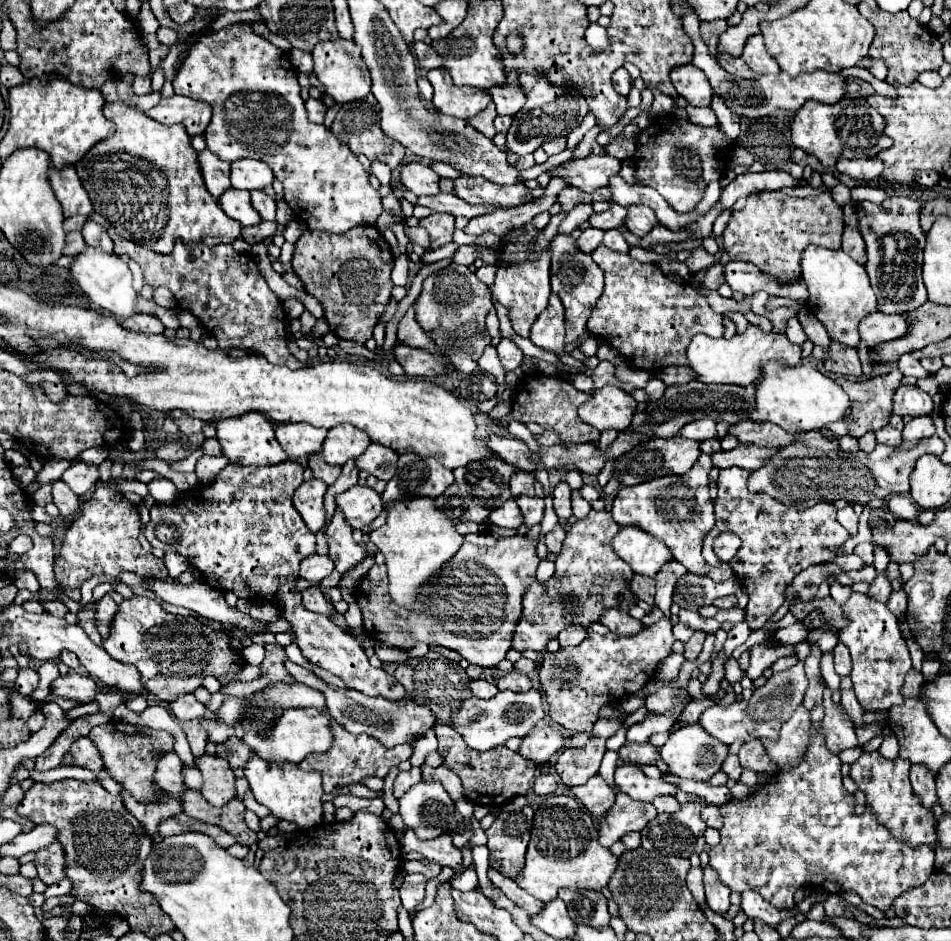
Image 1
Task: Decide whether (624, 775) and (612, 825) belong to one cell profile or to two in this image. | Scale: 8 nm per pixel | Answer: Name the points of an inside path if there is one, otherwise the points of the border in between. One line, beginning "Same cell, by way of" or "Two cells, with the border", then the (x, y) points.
Two cells, with the border (617, 791), (624, 792), (625, 794), (627, 794), (628, 797), (631, 797), (636, 801), (644, 803), (653, 803)

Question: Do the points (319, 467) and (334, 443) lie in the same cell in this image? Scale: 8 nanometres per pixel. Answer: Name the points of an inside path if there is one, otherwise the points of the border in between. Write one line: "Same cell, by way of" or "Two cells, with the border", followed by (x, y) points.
Two cells, with the border (320, 453), (320, 455), (325, 459), (325, 462), (342, 467)

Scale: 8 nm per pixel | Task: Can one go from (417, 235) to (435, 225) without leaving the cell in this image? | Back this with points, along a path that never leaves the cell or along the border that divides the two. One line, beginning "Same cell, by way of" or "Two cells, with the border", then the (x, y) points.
Two cells, with the border (420, 225), (429, 233), (430, 250)

